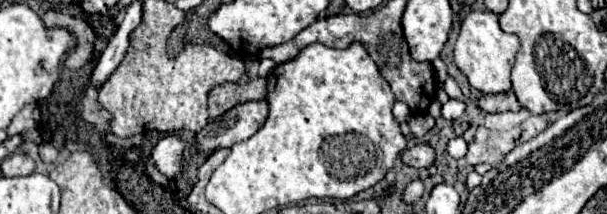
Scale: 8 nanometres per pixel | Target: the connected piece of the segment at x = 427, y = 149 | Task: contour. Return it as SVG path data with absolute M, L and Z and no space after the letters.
M416 143L412 149L406 149L402 153L402 161L416 169L426 169L434 165L434 159L436 159L436 153L428 143Z

